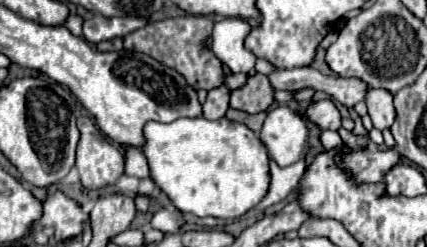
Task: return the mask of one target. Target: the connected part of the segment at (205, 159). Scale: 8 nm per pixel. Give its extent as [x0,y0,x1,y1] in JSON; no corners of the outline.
[141,118,269,218]

